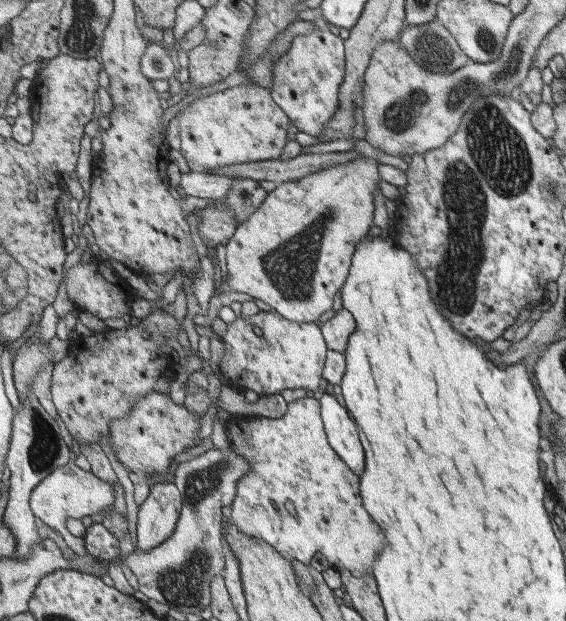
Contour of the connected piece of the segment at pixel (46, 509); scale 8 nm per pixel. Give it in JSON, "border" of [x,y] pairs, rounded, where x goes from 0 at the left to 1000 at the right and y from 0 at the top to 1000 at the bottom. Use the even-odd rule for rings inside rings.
{"border":[[[129,738],[117,747],[95,754],[74,775],[64,778],[64,784],[53,791],[53,821],[57,828],[69,834],[81,847],[102,855],[111,866],[111,873],[129,887],[129,890],[148,895],[154,892],[148,882],[145,865],[134,866],[117,853],[113,839],[120,834],[143,836],[147,831],[170,828],[180,820],[196,818],[201,808],[201,786],[198,779],[175,771],[166,762],[148,758],[131,749]]]}

